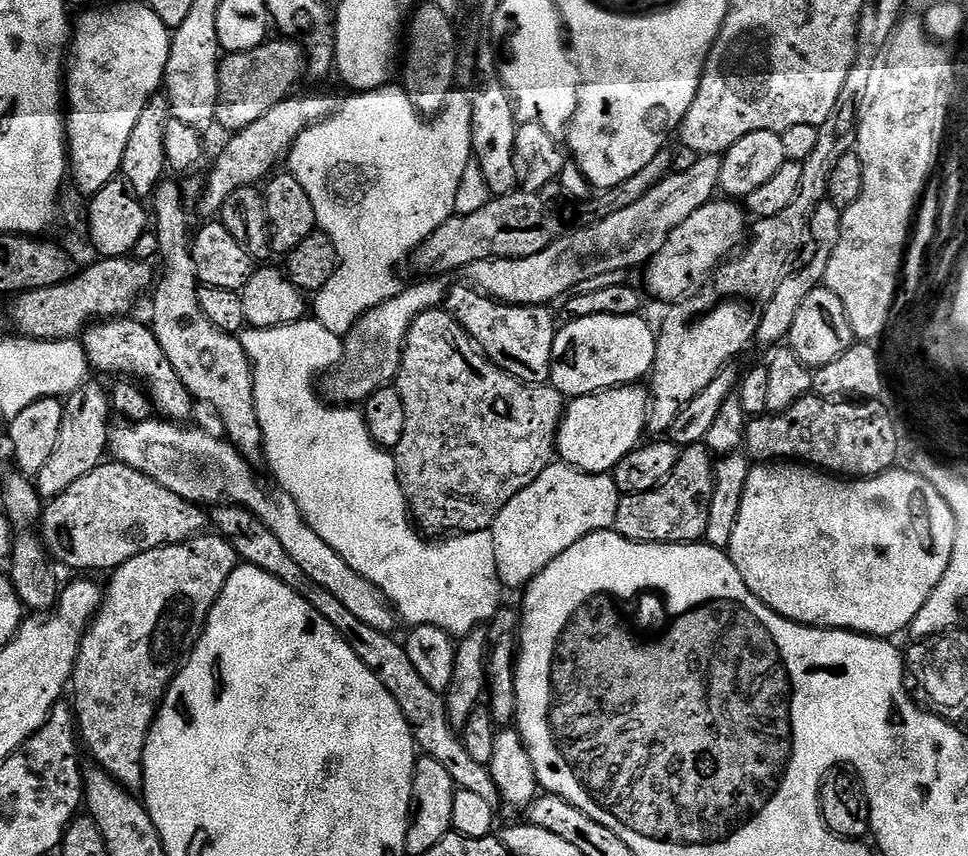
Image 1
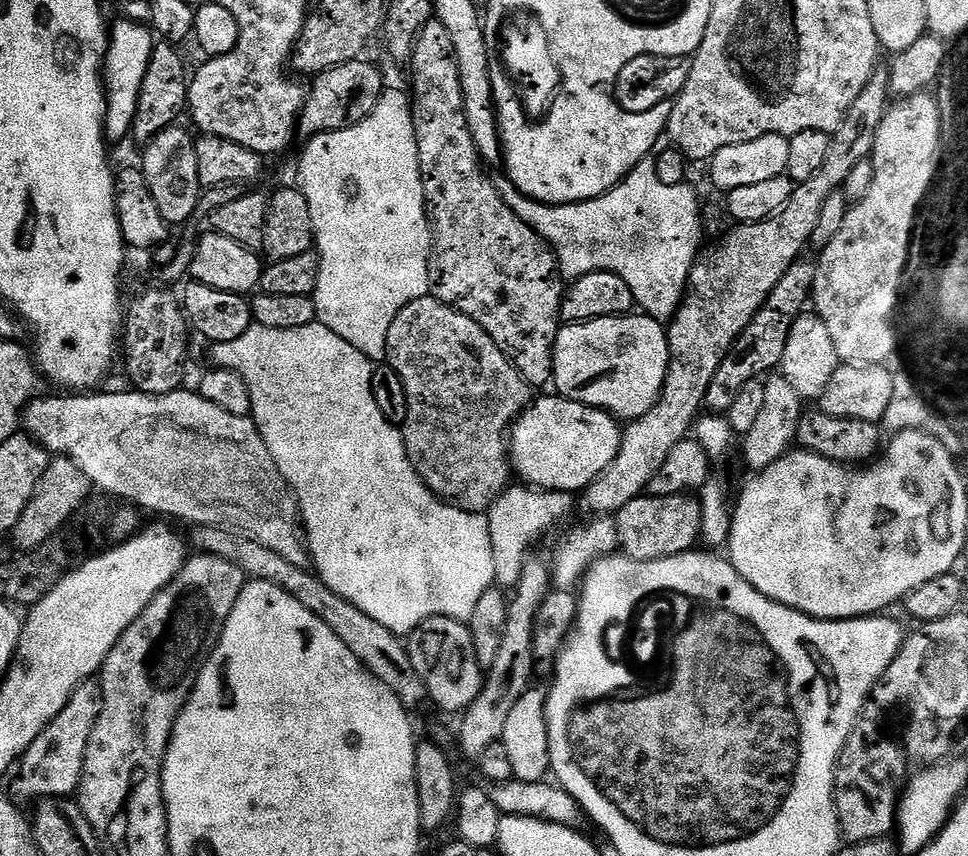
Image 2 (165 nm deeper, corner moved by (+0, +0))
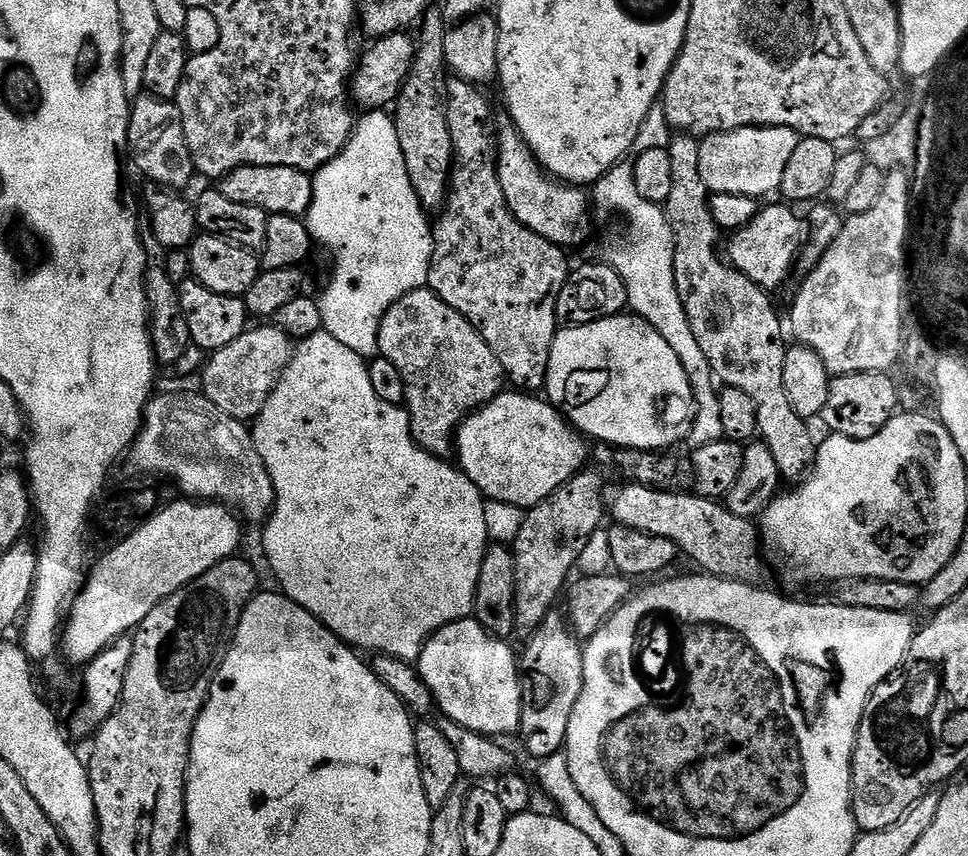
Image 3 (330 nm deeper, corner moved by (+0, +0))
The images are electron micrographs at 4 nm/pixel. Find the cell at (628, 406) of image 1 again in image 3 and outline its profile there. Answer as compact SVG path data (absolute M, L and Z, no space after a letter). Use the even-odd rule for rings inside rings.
M505 390L489 404L463 417L454 436L454 452L457 457L460 455L458 467L488 500L527 510L550 498L550 494L585 471L584 463L590 460L589 441L564 419L564 413L555 404L540 398L519 390Z

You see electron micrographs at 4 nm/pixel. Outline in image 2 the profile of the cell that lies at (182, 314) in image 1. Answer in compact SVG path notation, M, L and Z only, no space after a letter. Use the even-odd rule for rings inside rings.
M173 126L162 130L149 140L143 149L144 177L150 186L150 194L154 194L154 202L158 202L158 210L162 210L162 218L166 218L169 226L184 224L192 215L197 215L202 195L198 178L196 140L186 129L180 127Z

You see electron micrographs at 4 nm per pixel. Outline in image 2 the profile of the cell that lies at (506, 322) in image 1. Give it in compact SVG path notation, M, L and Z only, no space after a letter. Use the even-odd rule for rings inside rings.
M435 18L428 20L426 26L418 34L414 42L412 59L406 65L406 71L412 75L412 92L410 91L410 103L412 106L412 121L414 122L414 134L418 142L418 166L422 174L422 194L424 195L424 208L428 211L428 227L432 230L432 253L428 259L428 291L436 300L444 304L450 304L462 314L469 316L498 346L502 354L522 374L522 378L533 386L549 383L552 380L552 350L556 347L556 333L562 327L560 319L560 297L564 295L565 285L557 279L556 255L539 235L526 224L518 215L510 210L503 202L502 196L496 190L493 181L484 174L485 167L482 165L478 150L474 150L474 141L470 139L470 126L466 126L466 108L462 102L462 84L458 78L458 62L454 58L454 46L450 42L450 33L446 26Z

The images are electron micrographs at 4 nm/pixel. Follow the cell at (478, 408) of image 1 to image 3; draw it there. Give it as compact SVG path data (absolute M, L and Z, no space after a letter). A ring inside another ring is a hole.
M427 287L403 296L380 319L379 355L394 362L406 382L404 404L408 410L412 437L431 456L448 458L454 452L458 418L489 404L506 388L502 362L486 346L482 334L458 310L446 306Z

